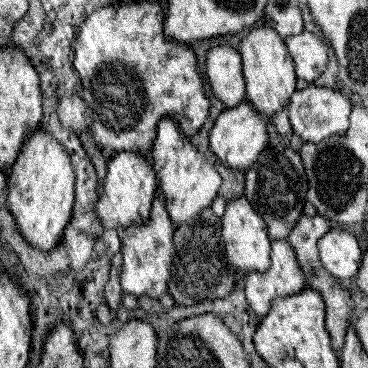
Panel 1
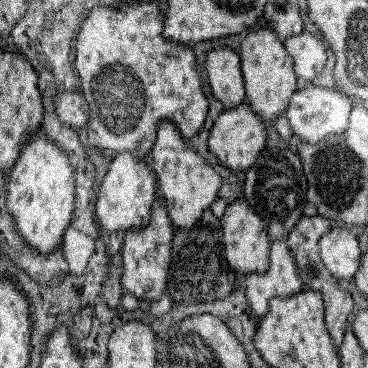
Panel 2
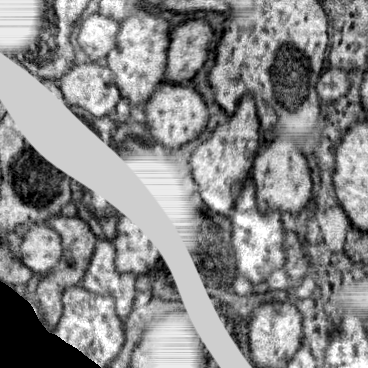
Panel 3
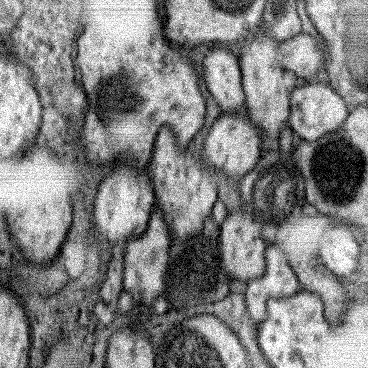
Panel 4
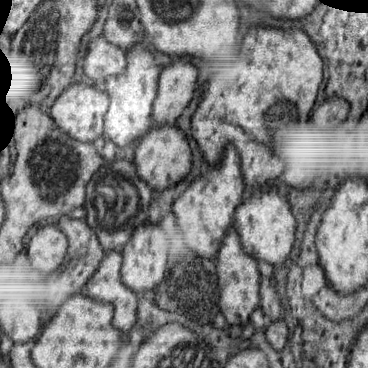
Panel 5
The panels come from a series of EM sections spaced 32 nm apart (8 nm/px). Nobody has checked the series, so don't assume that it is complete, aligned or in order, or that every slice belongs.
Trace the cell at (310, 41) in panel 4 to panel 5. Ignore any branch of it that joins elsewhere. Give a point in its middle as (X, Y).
(102, 59)

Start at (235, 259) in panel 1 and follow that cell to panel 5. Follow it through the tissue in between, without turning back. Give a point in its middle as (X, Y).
(144, 259)

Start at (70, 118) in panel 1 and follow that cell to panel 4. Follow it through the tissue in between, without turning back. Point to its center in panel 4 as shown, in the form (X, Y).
(70, 101)

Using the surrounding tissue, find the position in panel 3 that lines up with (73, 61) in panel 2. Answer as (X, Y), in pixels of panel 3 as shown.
(330, 41)

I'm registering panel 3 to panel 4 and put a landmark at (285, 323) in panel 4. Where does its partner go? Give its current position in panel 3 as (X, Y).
(98, 319)

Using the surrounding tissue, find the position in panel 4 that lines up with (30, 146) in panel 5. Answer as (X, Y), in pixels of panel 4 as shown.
(363, 147)

